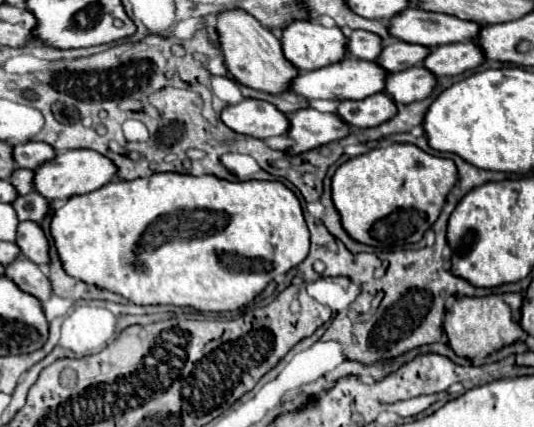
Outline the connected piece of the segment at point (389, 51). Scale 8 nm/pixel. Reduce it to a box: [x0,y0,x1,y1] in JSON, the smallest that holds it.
[377,43,431,73]

